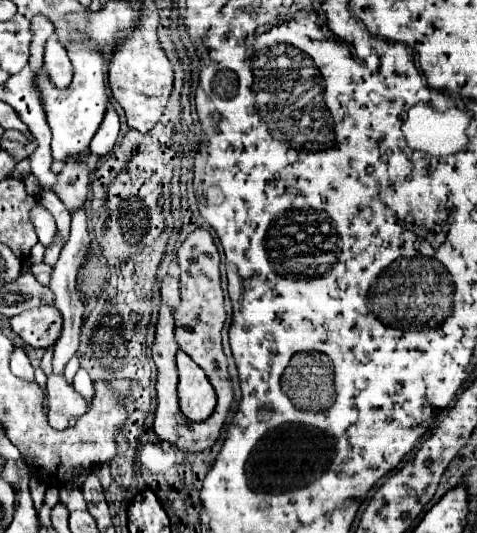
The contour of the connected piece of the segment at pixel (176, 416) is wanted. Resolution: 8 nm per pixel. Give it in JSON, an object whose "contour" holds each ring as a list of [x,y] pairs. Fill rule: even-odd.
{"contour":[[[165,276],[161,282],[161,310],[157,320],[157,336],[153,342],[153,360],[157,364],[157,412],[155,412],[155,434],[161,440],[171,442],[179,450],[187,452],[203,452],[211,448],[225,424],[225,418],[233,404],[233,388],[225,382],[225,392],[217,392],[217,408],[215,412],[203,420],[203,422],[191,422],[185,418],[185,414],[179,410],[179,398],[177,398],[177,366],[175,366],[175,354],[179,350],[175,342],[175,318],[173,310],[179,304],[179,280],[173,276]]]}

